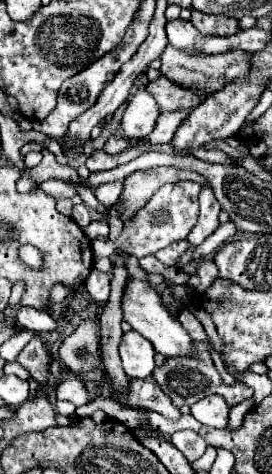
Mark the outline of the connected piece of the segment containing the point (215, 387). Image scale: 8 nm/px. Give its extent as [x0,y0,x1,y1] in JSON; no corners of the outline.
[153,343,253,407]

